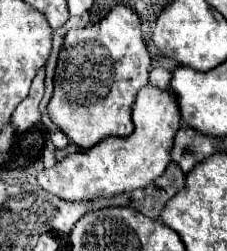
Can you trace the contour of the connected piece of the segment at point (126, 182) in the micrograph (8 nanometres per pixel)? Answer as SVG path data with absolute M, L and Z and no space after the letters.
M151 83L141 87L133 103L133 123L135 131L129 137L103 139L89 151L67 155L55 167L43 169L37 175L39 185L65 201L91 201L93 197L109 197L147 187L163 175L169 165L173 137L181 127L181 111L177 109L177 95L173 89L159 89Z

